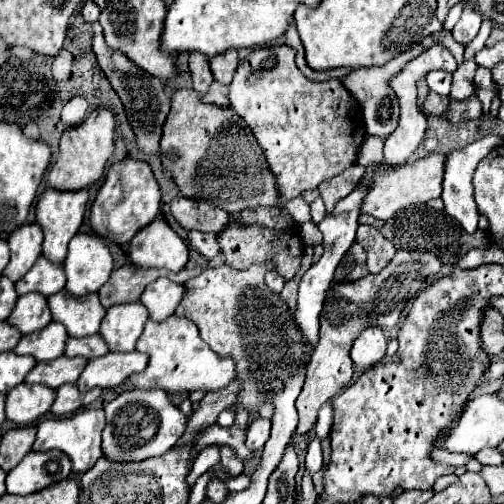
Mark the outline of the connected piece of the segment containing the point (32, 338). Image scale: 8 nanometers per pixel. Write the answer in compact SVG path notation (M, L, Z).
M50 323L42 331L28 333L14 347L16 355L30 355L36 361L50 361L64 353L64 343L68 339L66 329L60 323Z

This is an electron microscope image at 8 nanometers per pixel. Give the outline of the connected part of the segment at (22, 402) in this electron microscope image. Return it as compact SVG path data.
M20 383L6 395L6 419L16 425L32 425L48 413L56 391L42 385Z

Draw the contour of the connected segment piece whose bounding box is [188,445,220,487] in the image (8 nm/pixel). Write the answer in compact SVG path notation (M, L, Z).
M210 445L210 447L206 447L206 449L204 449L204 451L198 455L198 459L194 461L194 465L192 465L192 471L188 473L188 487L194 487L196 479L198 479L202 473L206 473L210 467L218 465L218 461L220 461L218 447L216 447L216 445Z

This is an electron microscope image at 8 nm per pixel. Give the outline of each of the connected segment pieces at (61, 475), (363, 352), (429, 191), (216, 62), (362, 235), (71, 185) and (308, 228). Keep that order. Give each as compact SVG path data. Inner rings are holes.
M30 451L6 477L10 495L30 495L70 477L70 459L60 451Z
M366 327L354 341L350 357L358 369L372 367L386 353L386 337L380 327Z
M432 153L416 161L406 161L406 165L398 165L394 169L384 167L382 163L370 163L364 169L362 181L358 183L358 187L364 187L366 191L366 197L362 201L362 213L374 215L376 219L390 219L396 211L408 205L436 199L440 197L440 191L442 191L442 175L444 175L442 153Z
M234 49L210 59L210 69L214 73L214 79L222 85L230 85L236 67L238 67L238 53Z
M370 225L358 227L356 241L364 247L364 251L368 255L366 265L368 265L370 273L380 273L396 253L396 247L392 245L392 241L382 237L382 233L378 233L378 229L374 229Z
M96 107L82 125L70 127L62 133L58 157L46 175L48 187L54 187L58 191L78 191L82 187L90 187L102 177L106 161L110 159L112 151L114 151L114 115L106 107Z
M312 221L300 224L300 237L304 241L309 241L312 247L320 245L323 239L318 227Z

